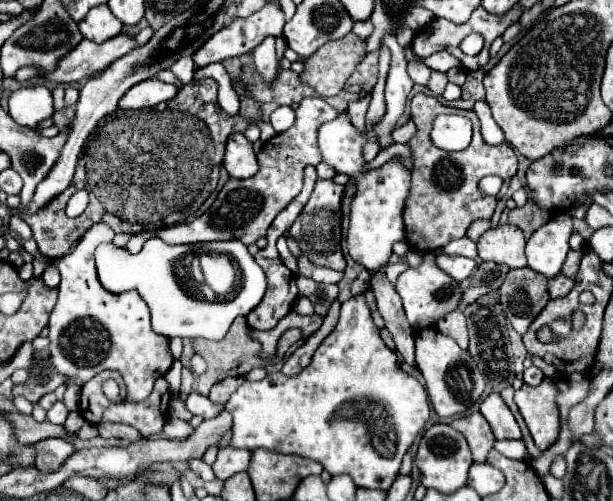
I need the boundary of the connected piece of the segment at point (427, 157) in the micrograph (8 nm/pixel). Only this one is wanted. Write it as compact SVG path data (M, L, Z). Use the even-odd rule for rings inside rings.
M417 94L411 100L411 116L417 126L415 136L407 142L411 150L411 190L405 200L405 242L411 250L429 252L447 246L455 238L463 238L471 222L479 218L491 218L495 212L495 196L487 196L479 190L479 180L483 176L495 174L505 180L517 172L517 156L509 144L489 146L481 132L479 120L473 110L457 110L443 106L437 98ZM441 112L455 112L471 118L473 122L473 142L463 152L443 152L431 144L429 130L431 122Z

